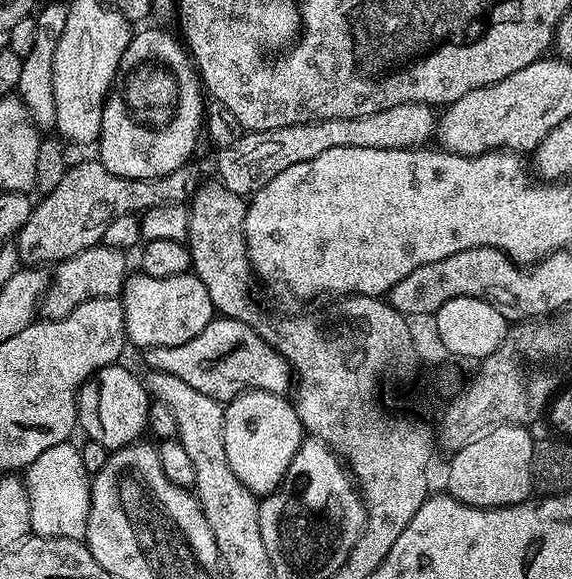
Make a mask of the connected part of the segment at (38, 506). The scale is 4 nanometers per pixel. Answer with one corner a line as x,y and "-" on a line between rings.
67,442
52,446
52,450
44,450
44,454
40,454
40,458
36,458
36,462
25,469
30,530
35,536
59,536
73,540
85,537
92,476
84,470
81,451
72,445
73,443

